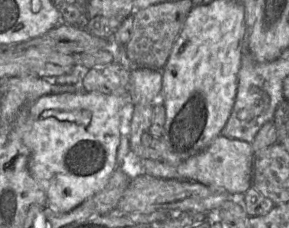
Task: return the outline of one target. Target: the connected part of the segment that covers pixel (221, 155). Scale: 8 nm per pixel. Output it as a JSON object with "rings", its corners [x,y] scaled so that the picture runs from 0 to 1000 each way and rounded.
{"rings":[[[758,592],[706,662],[623,719],[595,724],[509,693],[491,702],[491,724],[498,754],[533,776],[689,798],[810,864],[837,864],[872,816],[875,689],[865,627]]]}

